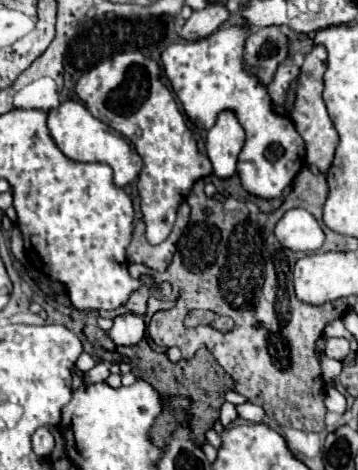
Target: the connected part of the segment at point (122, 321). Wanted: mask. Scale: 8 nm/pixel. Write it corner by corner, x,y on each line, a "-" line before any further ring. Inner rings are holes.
128,312
128,314
114,318
114,326
108,334
110,334
112,342
118,346
134,346
144,338
144,332
146,332
144,318

